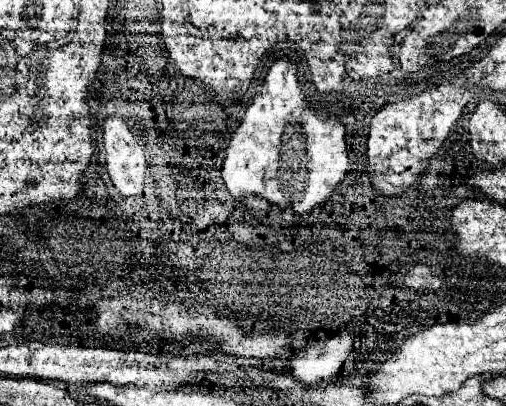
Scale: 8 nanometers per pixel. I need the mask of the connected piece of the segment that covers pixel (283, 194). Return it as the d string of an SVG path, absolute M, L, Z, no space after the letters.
M284 58L276 60L260 88L260 94L256 94L254 102L246 110L246 118L234 132L226 150L222 178L228 192L236 200L242 200L246 196L260 196L282 210L290 208L294 210L294 214L304 214L328 202L338 184L344 180L346 170L348 152L344 142L344 126L332 120L328 114L318 114L314 108L310 108L296 80L296 66Z

